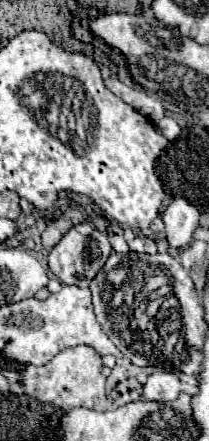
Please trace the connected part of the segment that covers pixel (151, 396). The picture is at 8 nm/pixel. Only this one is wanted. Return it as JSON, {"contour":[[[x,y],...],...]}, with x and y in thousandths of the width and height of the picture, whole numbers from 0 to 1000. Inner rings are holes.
{"contour":[[[727,846],[689,873],[679,900],[699,909],[833,909],[861,891],[861,859],[833,846]]]}

